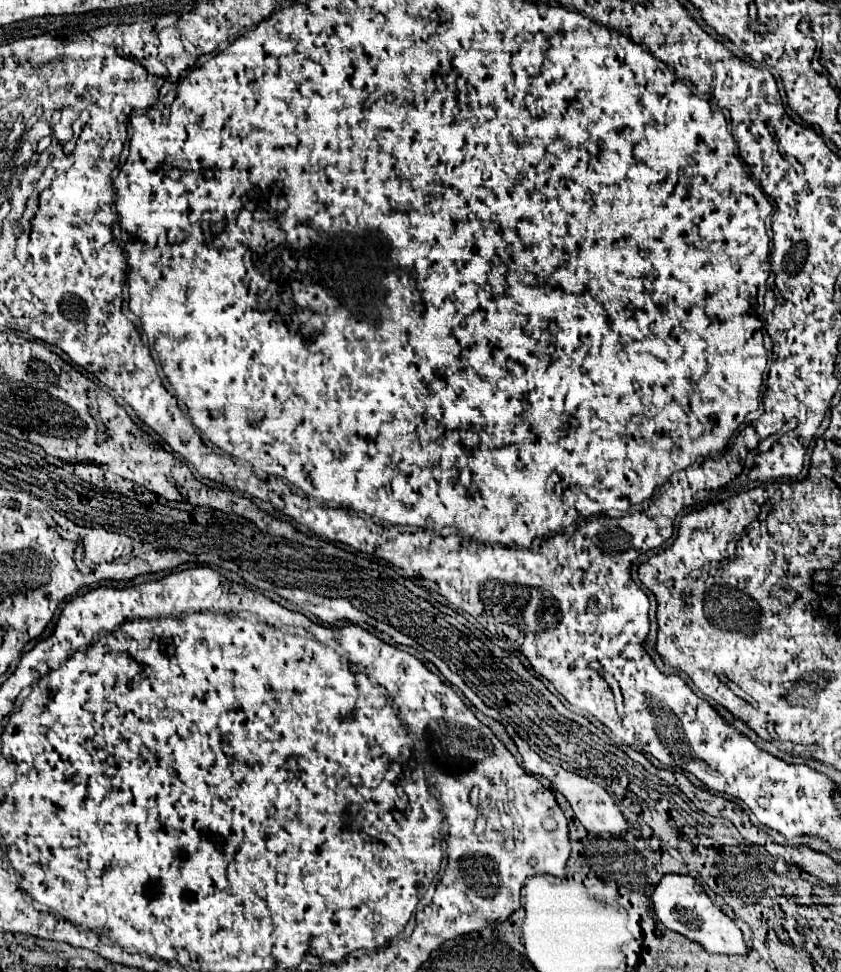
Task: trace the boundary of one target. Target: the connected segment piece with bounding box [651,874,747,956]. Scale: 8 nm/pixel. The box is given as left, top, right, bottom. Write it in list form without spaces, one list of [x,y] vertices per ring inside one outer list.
[[[667,874],[661,878],[653,892],[653,906],[655,914],[661,924],[673,932],[683,934],[691,942],[697,942],[709,954],[725,954],[725,956],[747,956],[747,946],[743,942],[743,934],[737,924],[723,914],[719,908],[709,910],[709,896],[705,894],[703,886],[691,876]]]

